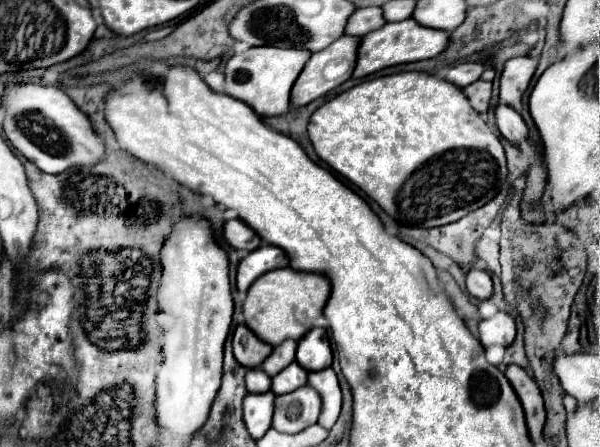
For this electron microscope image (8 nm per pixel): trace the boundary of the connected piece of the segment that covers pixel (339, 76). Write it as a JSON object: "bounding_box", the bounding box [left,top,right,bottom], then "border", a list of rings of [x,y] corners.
{"bounding_box":[293,36,361,106],"border":[[[341,36],[337,42],[333,42],[329,48],[315,52],[309,62],[305,64],[303,72],[299,74],[295,86],[293,86],[293,106],[305,106],[321,96],[325,96],[327,92],[331,92],[333,88],[337,88],[339,84],[347,82],[353,74],[353,68],[357,64],[357,46],[361,46],[361,38],[359,36]]]}

